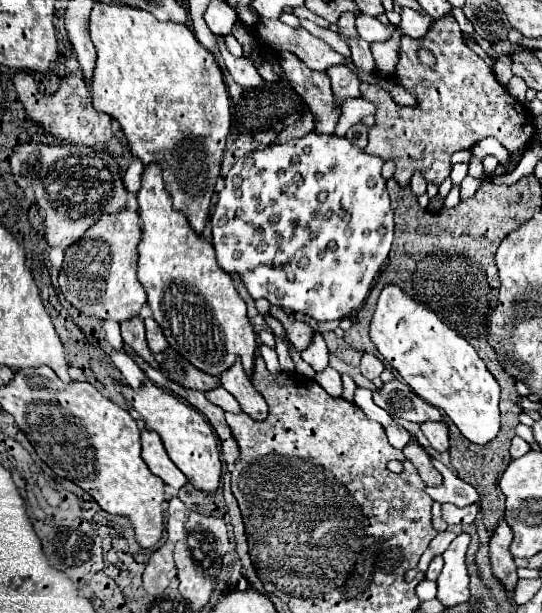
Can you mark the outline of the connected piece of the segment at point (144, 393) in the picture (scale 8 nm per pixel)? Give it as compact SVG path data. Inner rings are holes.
M145 381L139 389L133 389L123 383L117 383L117 387L121 389L121 395L129 403L129 407L143 417L145 429L155 431L161 437L167 455L187 475L187 479L205 493L213 493L219 487L221 479L221 459L219 459L217 437L211 425L205 421L205 417L195 407L179 401L171 393L165 393L151 381Z

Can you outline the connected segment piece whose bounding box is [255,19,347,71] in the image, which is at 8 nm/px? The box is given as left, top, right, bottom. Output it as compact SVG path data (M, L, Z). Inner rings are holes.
M259 19L257 21L257 39L269 45L275 53L291 51L295 53L307 67L315 71L325 71L329 63L343 65L347 63L343 55L339 55L331 45L313 37L307 29L289 27L279 19Z

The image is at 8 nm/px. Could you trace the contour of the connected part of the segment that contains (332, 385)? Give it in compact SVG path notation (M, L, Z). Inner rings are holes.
M327 367L325 371L321 371L321 373L315 375L315 381L317 381L329 395L341 397L341 375L339 375L335 369Z

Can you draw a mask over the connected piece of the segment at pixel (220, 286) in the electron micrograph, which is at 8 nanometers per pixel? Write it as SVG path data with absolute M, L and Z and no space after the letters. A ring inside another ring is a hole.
M157 163L145 167L137 199L143 229L137 247L137 275L147 291L153 319L161 325L165 339L179 355L209 375L221 375L237 357L243 361L247 375L251 375L257 345L255 329L247 319L245 301L237 293L231 275L219 267L211 241L197 235L189 225L187 215L173 207Z

